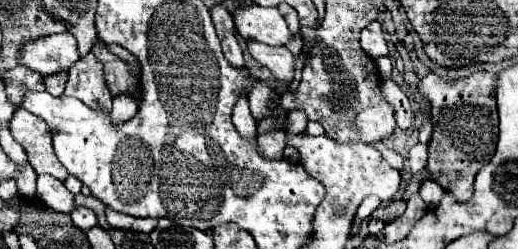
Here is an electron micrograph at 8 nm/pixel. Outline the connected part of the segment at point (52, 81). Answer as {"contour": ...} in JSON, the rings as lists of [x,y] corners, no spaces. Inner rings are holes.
{"contour":[[[63,72],[63,76],[47,76],[45,78],[45,90],[53,96],[61,96],[67,84],[67,74]]]}

